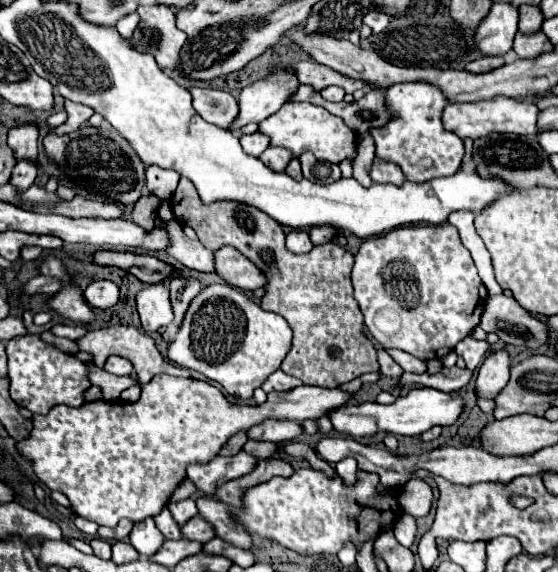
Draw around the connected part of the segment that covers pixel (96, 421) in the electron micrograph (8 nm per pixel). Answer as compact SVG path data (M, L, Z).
M157 375L151 379L151 383L141 387L141 397L135 403L97 399L85 401L81 407L57 405L51 407L47 415L33 415L33 429L27 439L17 443L17 451L27 461L31 461L33 471L41 483L45 483L49 489L61 491L69 499L75 515L89 519L97 525L117 527L121 519L137 523L141 519L155 517L161 509L165 509L173 491L187 477L187 467L205 465L215 459L231 435L239 431L249 431L251 427L261 425L267 419L283 419L297 423L305 419L317 419L325 415L325 411L345 405L347 399L349 393L341 389L301 385L289 391L269 393L267 401L261 405L233 405L209 381Z

